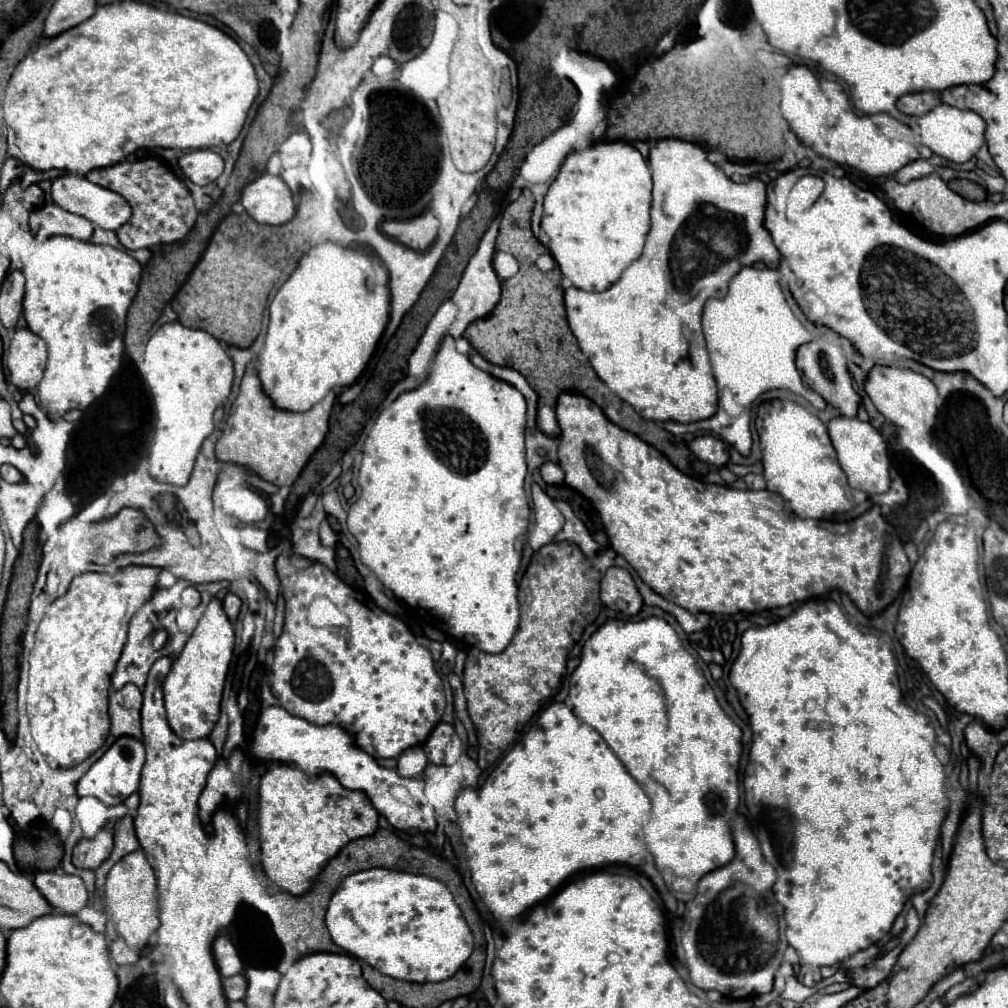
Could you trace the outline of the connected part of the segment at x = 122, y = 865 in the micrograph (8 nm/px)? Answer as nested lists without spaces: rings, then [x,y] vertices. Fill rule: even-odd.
[[[144,850],[126,854],[112,866],[106,878],[106,904],[112,920],[116,922],[118,934],[132,948],[146,946],[150,934],[158,928],[158,902],[156,902],[156,874],[148,864]]]

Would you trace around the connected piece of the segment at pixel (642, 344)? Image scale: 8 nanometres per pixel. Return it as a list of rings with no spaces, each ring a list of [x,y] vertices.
[[[678,138],[656,140],[648,154],[648,166],[654,178],[652,224],[640,258],[604,292],[586,292],[574,286],[564,290],[564,304],[580,350],[612,392],[638,408],[648,420],[694,422],[712,416],[718,408],[718,386],[700,328],[704,302],[710,296],[726,296],[730,278],[742,268],[740,260],[744,260],[744,266],[760,260],[768,268],[778,268],[780,254],[764,226],[764,182],[732,182],[708,160],[708,152],[700,144]]]

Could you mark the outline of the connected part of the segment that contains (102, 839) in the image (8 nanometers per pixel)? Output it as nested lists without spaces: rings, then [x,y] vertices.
[[[110,820],[102,826],[92,838],[82,838],[74,846],[74,866],[96,870],[112,852],[114,848],[114,826],[116,822]]]

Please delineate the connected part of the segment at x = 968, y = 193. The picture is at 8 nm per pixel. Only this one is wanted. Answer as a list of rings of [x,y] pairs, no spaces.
[[[950,180],[948,186],[950,186],[950,190],[954,190],[956,194],[960,194],[960,196],[966,198],[966,200],[982,202],[982,200],[988,198],[988,192],[986,192],[982,186],[970,182],[970,180]]]

